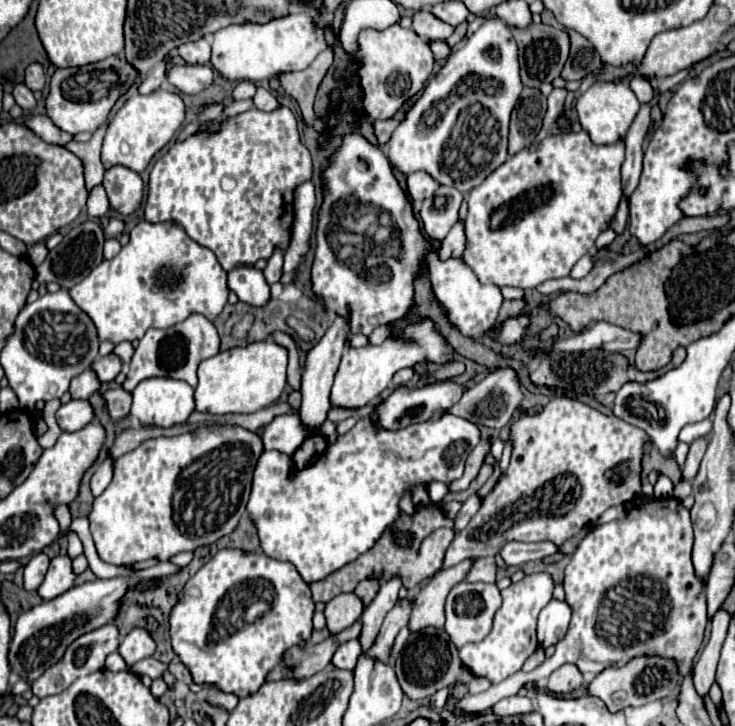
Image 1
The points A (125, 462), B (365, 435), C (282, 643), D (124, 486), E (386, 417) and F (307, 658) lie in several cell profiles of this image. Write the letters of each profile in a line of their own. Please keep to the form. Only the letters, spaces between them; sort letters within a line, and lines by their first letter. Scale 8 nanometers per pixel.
A D
B
C
E
F

